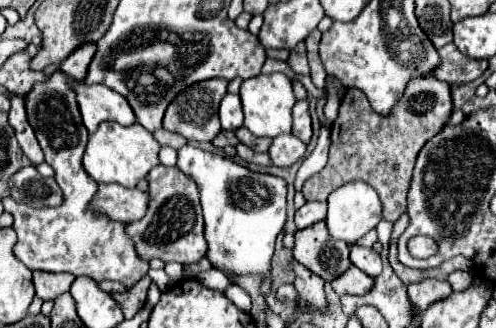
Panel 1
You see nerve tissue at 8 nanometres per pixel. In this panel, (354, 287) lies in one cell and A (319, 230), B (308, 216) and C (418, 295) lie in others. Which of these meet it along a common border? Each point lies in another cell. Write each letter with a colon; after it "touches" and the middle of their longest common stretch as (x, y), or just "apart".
A: touches (342, 273)
B: apart
C: apart

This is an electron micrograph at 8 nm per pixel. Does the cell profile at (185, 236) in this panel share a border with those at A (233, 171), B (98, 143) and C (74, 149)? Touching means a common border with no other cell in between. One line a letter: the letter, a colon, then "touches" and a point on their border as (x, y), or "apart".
A: touches (199, 203)
B: touches (151, 170)
C: touches (133, 244)

